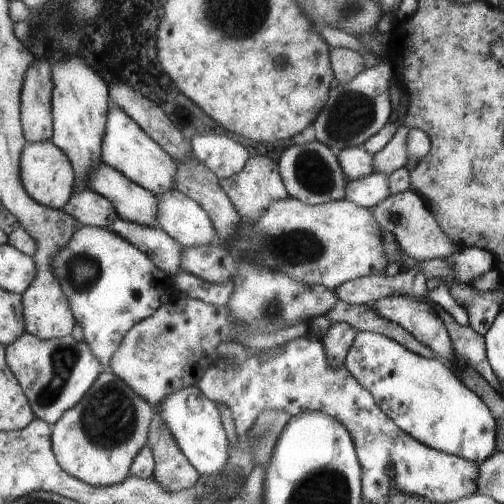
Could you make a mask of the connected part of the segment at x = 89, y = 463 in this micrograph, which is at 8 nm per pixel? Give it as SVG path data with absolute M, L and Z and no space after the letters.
M113 370L105 371L91 391L72 410L64 414L64 418L54 425L54 452L60 464L68 474L72 474L92 486L116 486L128 480L131 464L135 456L147 446L148 428L155 418L155 410L137 392L134 392L128 382L120 378Z

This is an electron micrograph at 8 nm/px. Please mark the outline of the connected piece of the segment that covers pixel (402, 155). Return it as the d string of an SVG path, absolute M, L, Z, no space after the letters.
M400 126L391 142L382 151L373 154L374 166L372 166L372 170L374 170L374 173L389 176L389 174L404 166L404 162L408 160L408 150L406 150L408 132L412 129L410 126Z

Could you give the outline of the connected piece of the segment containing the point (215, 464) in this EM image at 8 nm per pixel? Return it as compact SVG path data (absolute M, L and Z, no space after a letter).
M196 386L184 387L160 402L160 414L168 424L176 444L202 475L214 475L224 470L231 458L230 438L223 425L223 417L215 401L210 400Z

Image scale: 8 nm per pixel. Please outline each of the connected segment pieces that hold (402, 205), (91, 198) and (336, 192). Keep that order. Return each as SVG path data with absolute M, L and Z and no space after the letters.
M406 190L401 193L394 193L386 200L382 200L376 208L370 209L372 216L376 218L380 228L391 232L403 248L403 251L420 262L422 259L443 258L458 254L460 248L456 248L448 234L440 228L436 218L432 216L425 200L415 191Z
M92 189L75 194L63 209L84 226L109 227L121 217L110 198Z
M314 140L306 144L290 146L280 156L279 172L290 197L309 205L326 204L344 200L348 178L339 163L338 155L327 144Z

